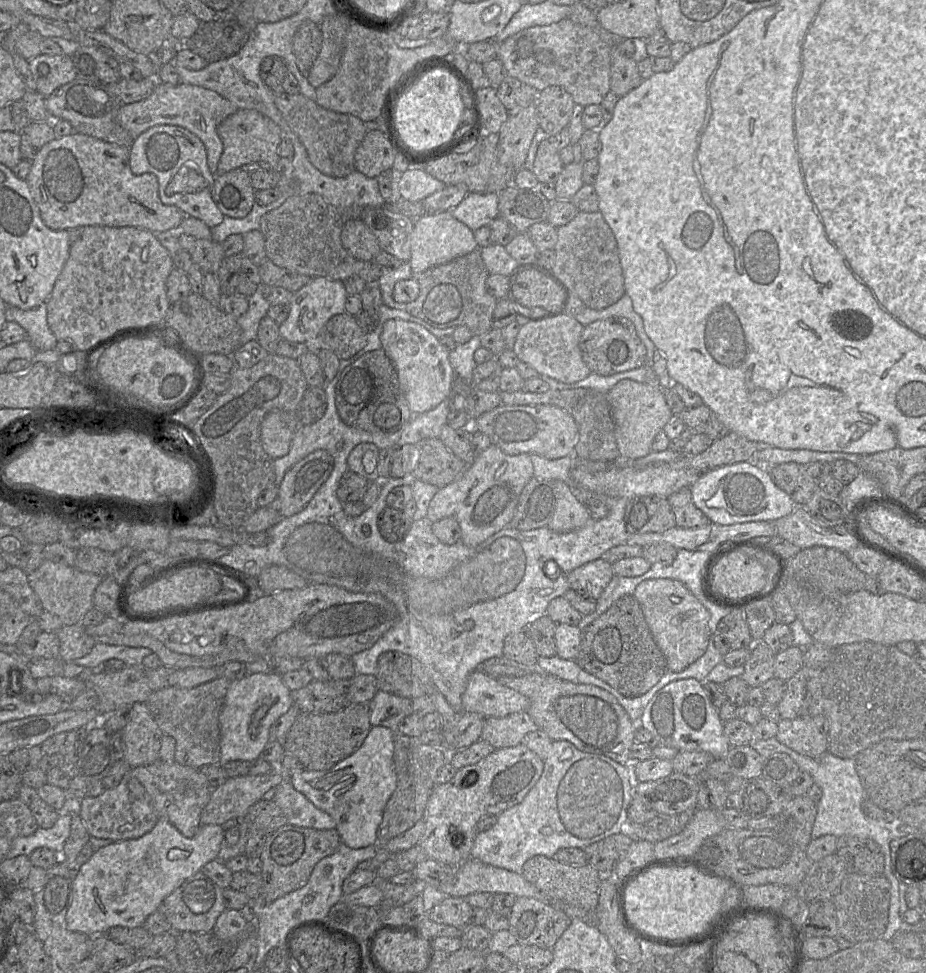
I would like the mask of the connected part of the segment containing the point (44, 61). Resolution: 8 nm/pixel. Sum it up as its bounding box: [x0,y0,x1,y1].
[28,53,76,97]

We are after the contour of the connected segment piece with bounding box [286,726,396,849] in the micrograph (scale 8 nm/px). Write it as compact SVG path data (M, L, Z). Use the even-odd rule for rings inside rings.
M372 726L359 750L334 767L321 771L304 769L286 774L297 791L334 819L340 843L352 849L378 845L377 830L386 804L396 788L394 736L394 730Z

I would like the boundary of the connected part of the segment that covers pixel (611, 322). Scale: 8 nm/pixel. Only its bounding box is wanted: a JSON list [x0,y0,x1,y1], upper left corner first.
[579,316,646,376]

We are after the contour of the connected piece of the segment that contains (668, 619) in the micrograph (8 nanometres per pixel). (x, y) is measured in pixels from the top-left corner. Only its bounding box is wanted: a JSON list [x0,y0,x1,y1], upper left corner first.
[633,578,710,672]

